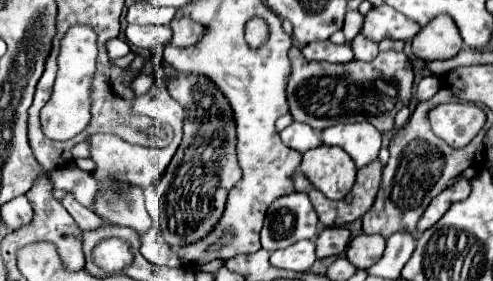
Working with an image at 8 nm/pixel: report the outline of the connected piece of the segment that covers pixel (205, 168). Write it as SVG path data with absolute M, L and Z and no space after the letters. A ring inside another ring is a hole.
M176 76L168 82L172 98L184 106L184 140L174 154L164 178L156 184L164 204L166 230L164 238L178 248L204 238L220 220L230 188L240 180L236 162L236 126L232 110L222 92L204 76Z

